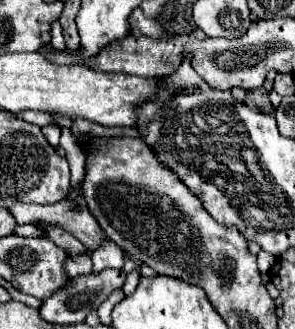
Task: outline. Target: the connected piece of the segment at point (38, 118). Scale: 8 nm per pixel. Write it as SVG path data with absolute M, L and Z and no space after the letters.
M26 110L26 112L20 112L20 114L16 114L16 116L18 116L18 118L22 118L22 120L32 122L32 124L38 124L38 126L58 124L58 122L54 120L54 116L52 116L52 114L44 114L44 112L32 112L32 110Z

